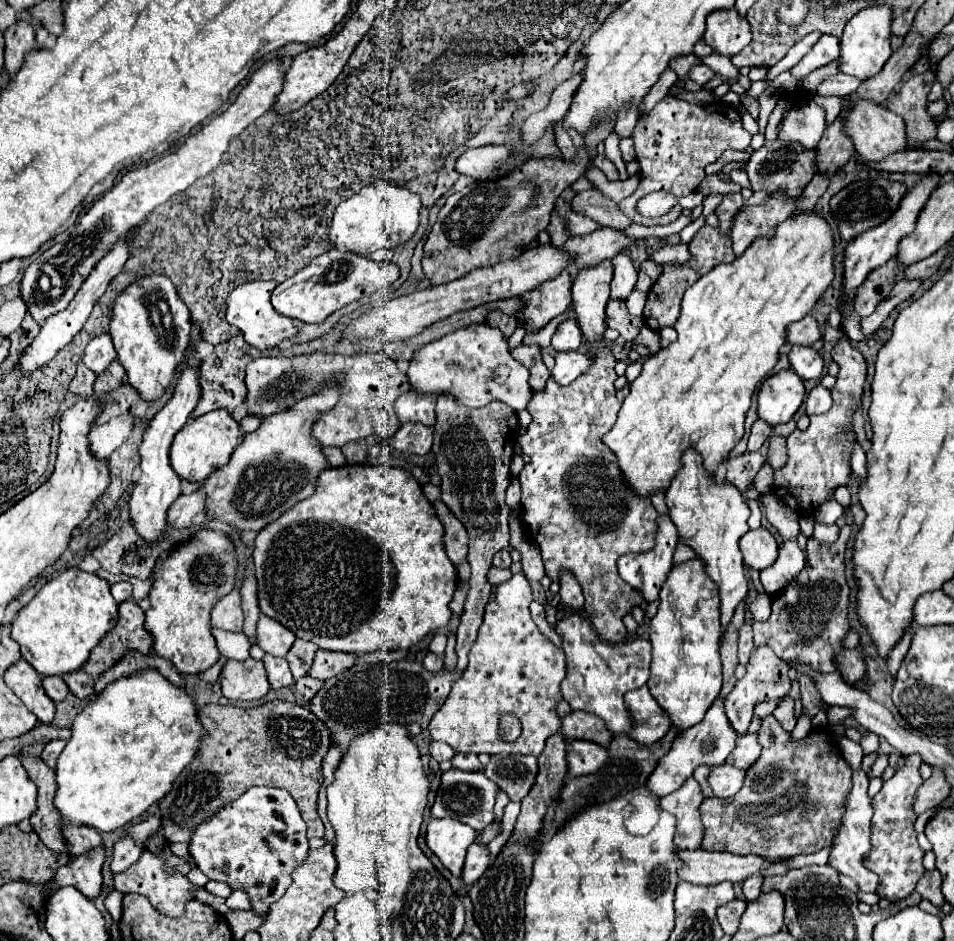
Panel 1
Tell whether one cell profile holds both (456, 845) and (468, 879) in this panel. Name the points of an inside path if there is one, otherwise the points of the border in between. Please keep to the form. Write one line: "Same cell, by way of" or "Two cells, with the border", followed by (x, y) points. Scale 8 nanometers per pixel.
Two cells, with the border (461, 877), (463, 864), (467, 855), (467, 850), (474, 843)

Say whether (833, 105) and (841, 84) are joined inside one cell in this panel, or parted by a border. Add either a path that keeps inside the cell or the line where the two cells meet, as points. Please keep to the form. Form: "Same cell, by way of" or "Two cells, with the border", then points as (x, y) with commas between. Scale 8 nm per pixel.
Two cells, with the border (816, 93), (817, 95), (821, 95), (824, 97), (839, 96), (844, 98)

